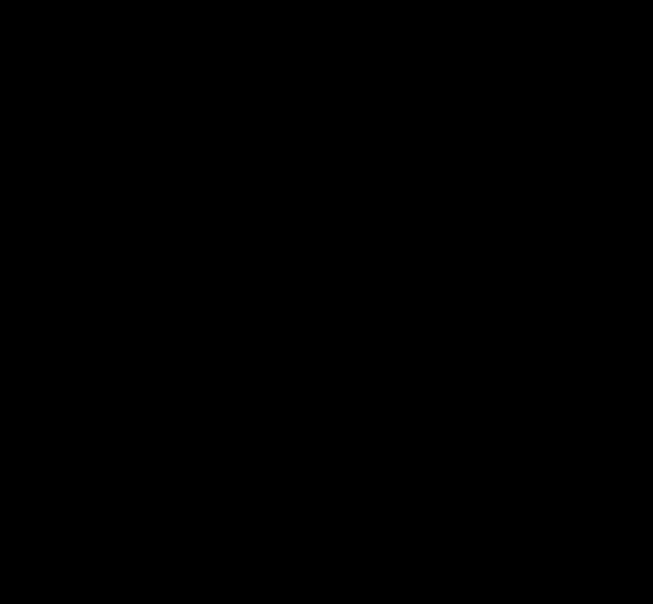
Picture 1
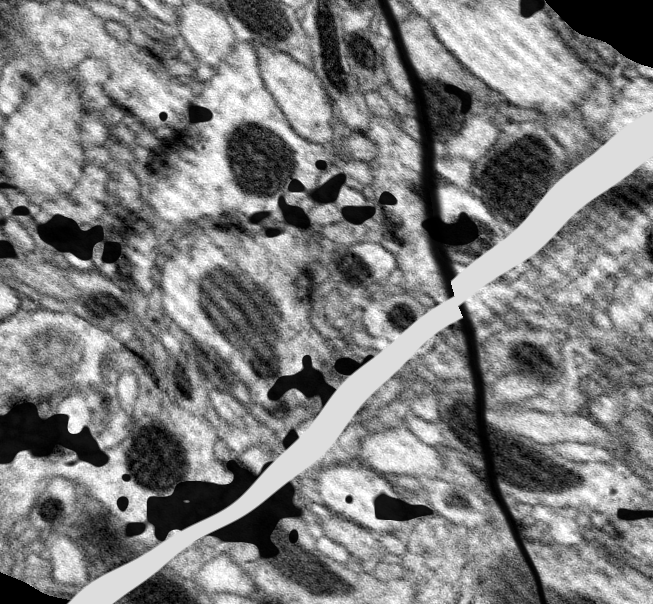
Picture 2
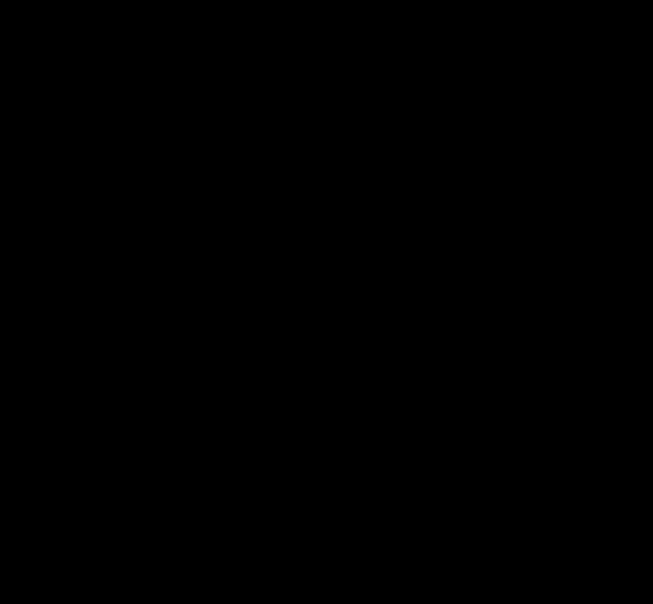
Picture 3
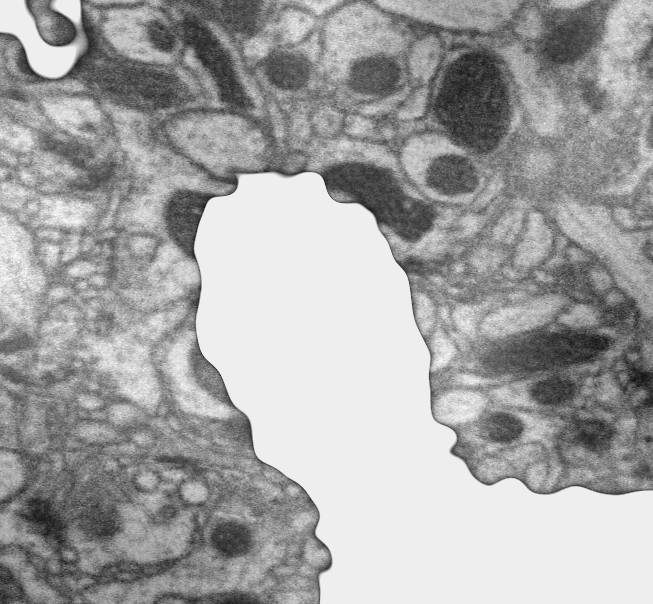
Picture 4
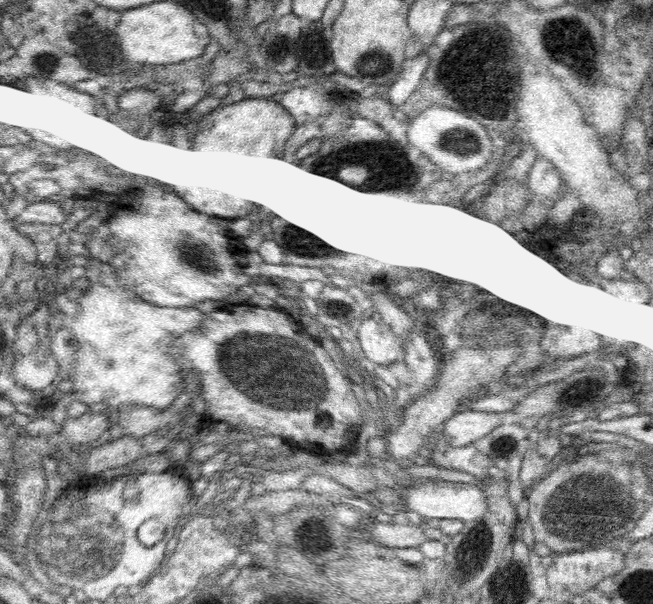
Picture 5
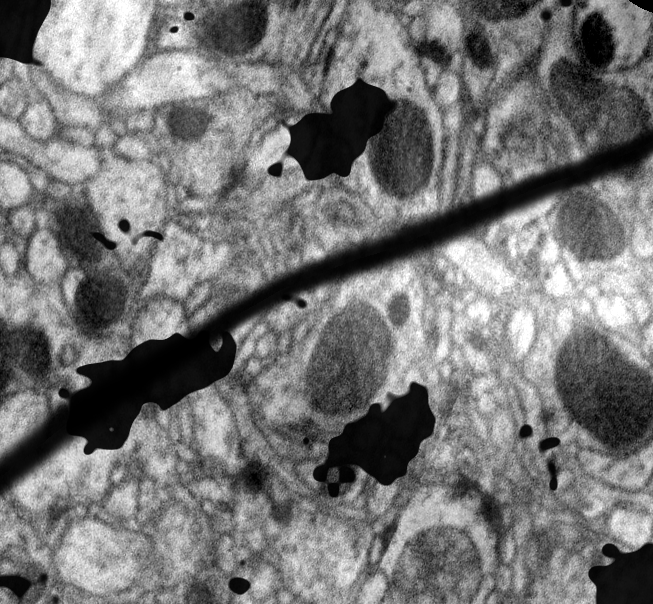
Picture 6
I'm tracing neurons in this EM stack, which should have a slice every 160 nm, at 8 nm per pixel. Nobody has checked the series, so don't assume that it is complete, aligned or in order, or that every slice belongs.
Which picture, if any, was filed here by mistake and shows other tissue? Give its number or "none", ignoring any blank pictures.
none

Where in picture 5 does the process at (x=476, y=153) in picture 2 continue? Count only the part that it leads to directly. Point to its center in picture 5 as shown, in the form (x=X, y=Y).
(x=426, y=14)

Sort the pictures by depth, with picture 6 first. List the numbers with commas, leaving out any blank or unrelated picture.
6, 5, 4, 2

